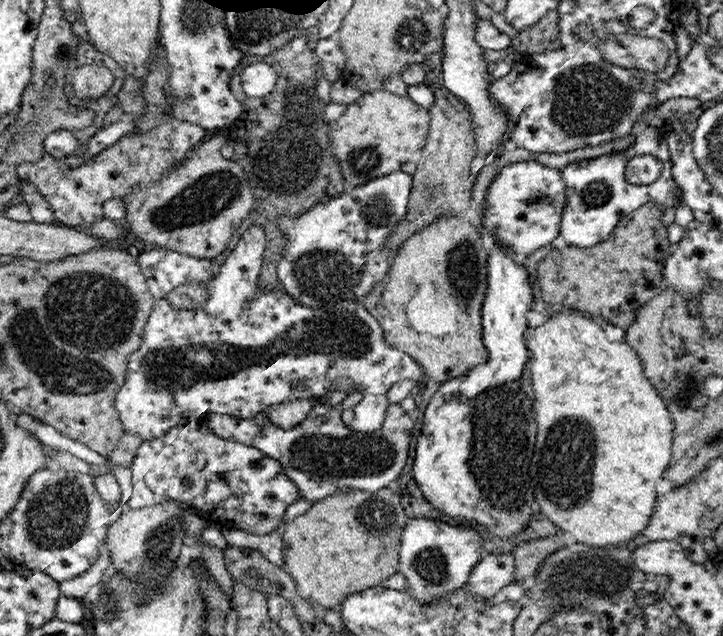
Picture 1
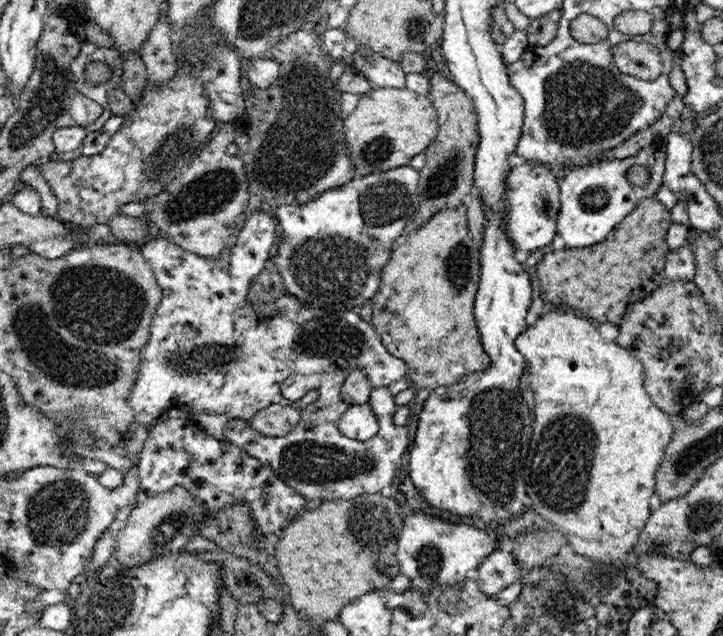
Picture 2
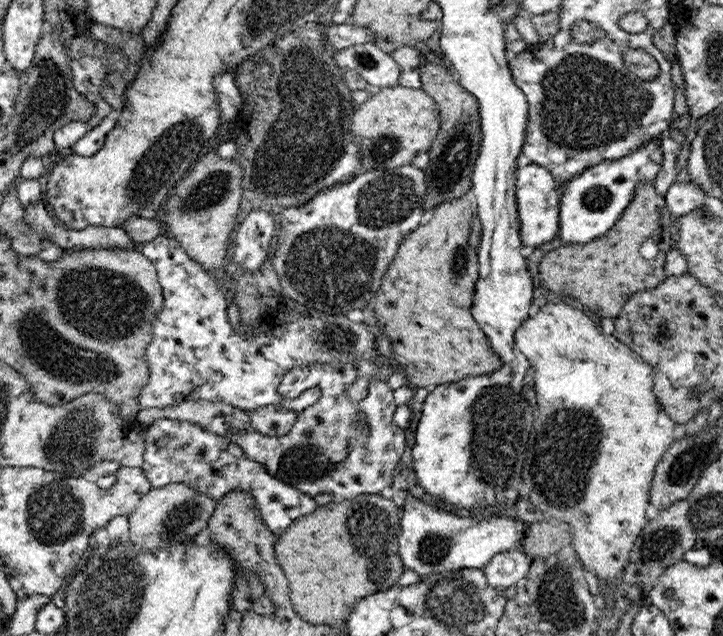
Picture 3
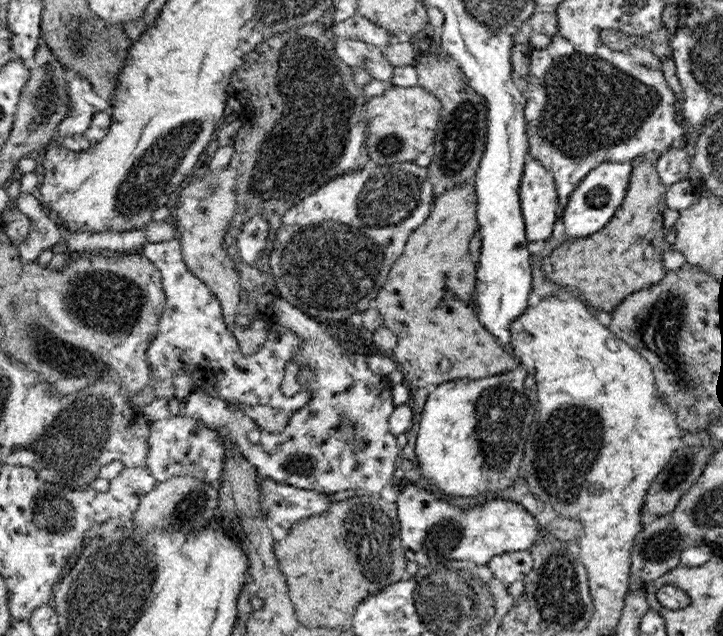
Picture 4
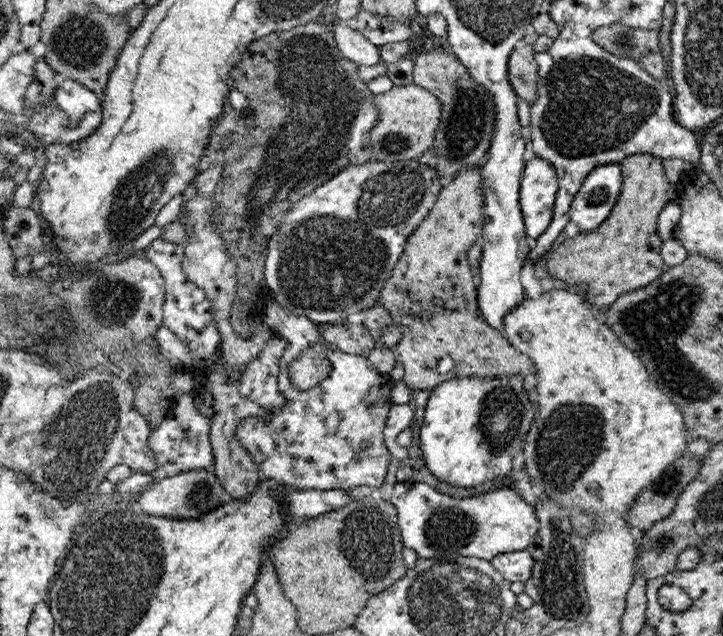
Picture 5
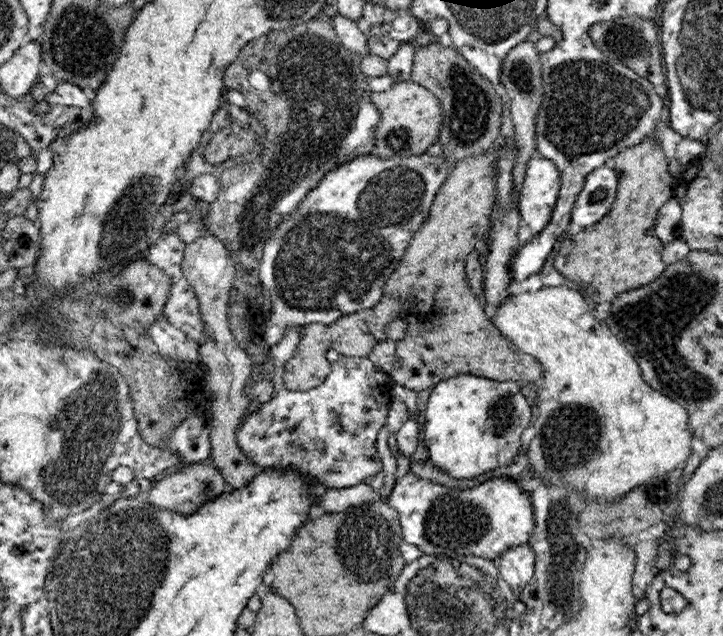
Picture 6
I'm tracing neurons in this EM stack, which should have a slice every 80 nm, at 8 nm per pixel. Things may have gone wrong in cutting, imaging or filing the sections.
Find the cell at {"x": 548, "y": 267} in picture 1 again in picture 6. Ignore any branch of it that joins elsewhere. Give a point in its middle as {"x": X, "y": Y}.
{"x": 620, "y": 254}

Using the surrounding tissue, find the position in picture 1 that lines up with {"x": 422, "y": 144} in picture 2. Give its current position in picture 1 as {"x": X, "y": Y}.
{"x": 417, "y": 149}

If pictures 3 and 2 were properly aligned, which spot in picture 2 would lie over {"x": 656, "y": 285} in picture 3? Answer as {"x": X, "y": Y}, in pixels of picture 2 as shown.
{"x": 656, "y": 285}

